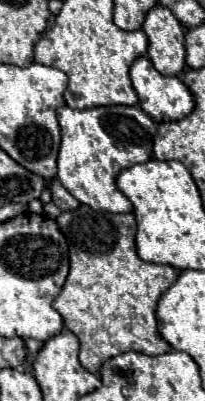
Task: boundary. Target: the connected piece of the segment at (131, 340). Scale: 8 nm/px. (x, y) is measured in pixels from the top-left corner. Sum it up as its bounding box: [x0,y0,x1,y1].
[53,206,177,374]

